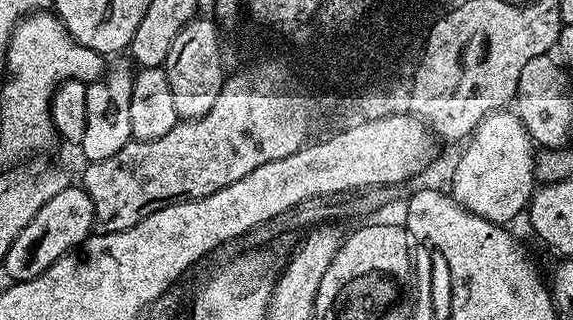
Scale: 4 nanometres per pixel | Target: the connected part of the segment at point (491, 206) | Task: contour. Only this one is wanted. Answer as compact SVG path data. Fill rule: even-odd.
M509 109L497 110L489 114L476 127L472 137L465 143L466 151L459 153L455 179L452 180L452 196L468 212L480 216L489 222L510 224L518 213L530 205L530 196L536 189L536 146L531 141L524 124L518 115Z

